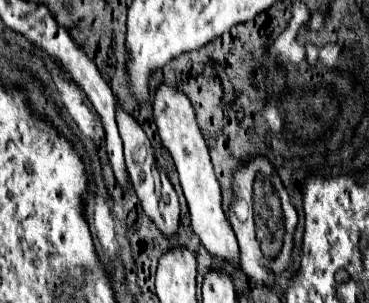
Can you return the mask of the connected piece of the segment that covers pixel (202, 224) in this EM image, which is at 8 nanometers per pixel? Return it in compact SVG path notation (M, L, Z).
M162 83L156 87L152 95L152 117L158 127L158 135L162 139L162 145L168 149L168 153L174 159L176 171L180 175L180 185L186 195L186 203L192 217L192 229L200 237L202 245L218 259L230 261L232 265L240 265L240 253L236 235L226 219L226 213L222 209L222 197L220 197L220 185L216 181L208 147L204 143L204 137L200 133L194 107L188 99L188 95L168 83Z

